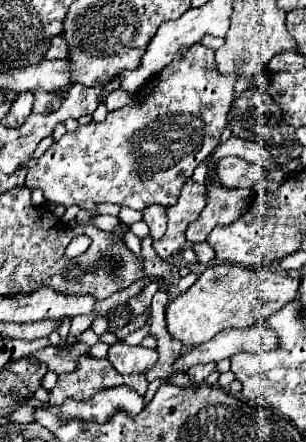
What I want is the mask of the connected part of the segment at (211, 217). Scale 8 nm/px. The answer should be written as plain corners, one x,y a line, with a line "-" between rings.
215,178
213,184
207,186
207,190
207,206
187,228
187,240
193,244
205,242
215,226
233,224
237,218
241,218
241,214
245,214
254,198
252,189
225,188
219,178

